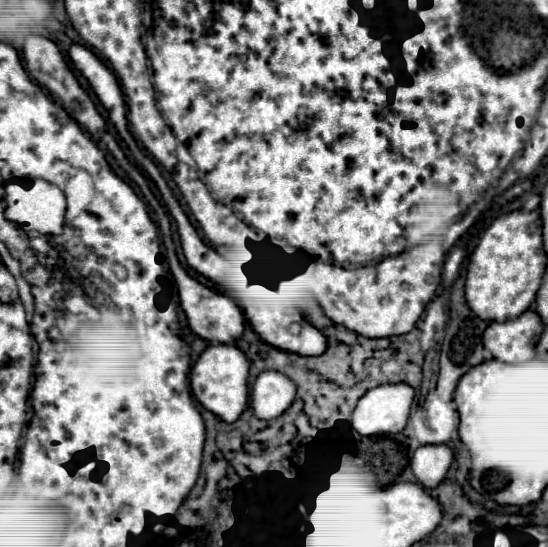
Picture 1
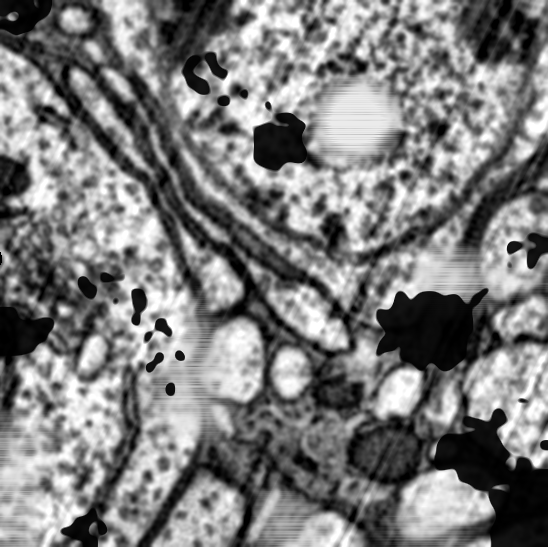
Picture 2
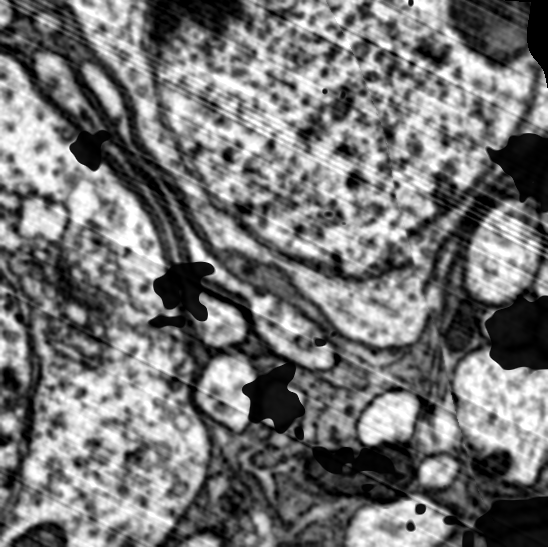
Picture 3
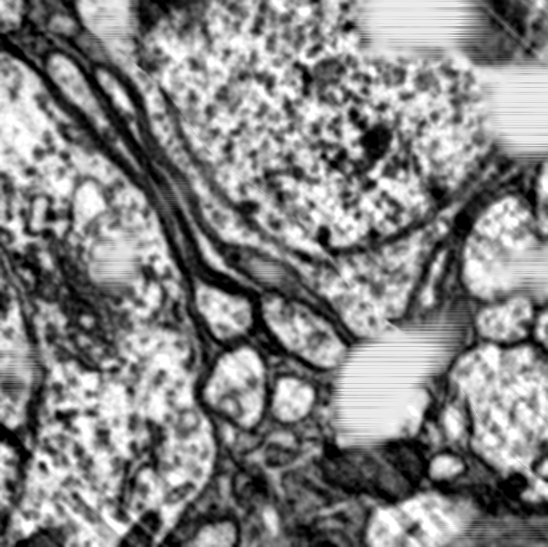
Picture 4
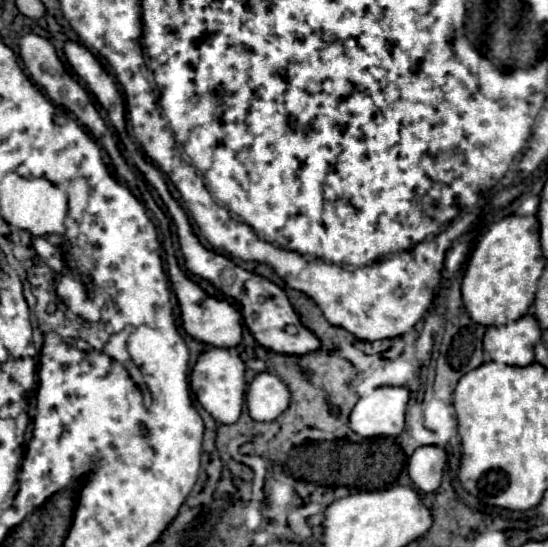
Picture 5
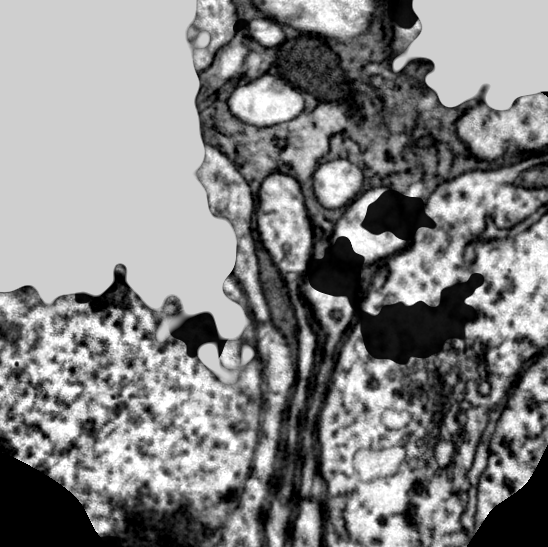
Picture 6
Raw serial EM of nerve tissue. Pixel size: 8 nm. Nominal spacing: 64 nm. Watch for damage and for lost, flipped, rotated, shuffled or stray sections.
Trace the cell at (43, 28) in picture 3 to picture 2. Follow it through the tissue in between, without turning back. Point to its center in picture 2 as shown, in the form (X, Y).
(73, 20)

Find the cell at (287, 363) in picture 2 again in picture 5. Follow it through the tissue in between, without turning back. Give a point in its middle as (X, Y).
(268, 398)

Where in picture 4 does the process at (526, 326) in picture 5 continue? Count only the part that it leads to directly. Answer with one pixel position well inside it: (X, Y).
(509, 323)

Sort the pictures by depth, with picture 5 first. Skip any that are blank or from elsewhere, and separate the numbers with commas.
5, 1, 3, 4, 6, 2

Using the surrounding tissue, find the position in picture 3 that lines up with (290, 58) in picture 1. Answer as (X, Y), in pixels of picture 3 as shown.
(294, 70)

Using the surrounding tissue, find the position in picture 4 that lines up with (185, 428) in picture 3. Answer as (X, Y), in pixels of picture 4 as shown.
(192, 427)

